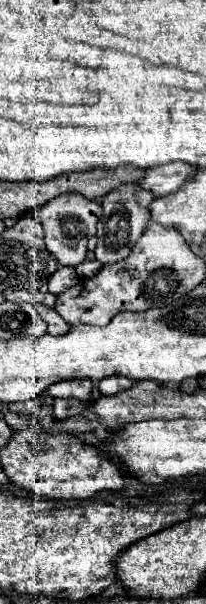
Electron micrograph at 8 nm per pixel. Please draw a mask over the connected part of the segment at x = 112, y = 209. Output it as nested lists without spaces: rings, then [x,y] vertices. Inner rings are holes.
[[[122,185],[114,191],[110,191],[104,199],[102,199],[102,219],[98,221],[98,245],[94,249],[96,259],[102,265],[108,263],[118,263],[124,257],[130,255],[134,243],[140,239],[140,235],[146,231],[146,225],[150,221],[150,215],[146,213],[146,205],[154,199],[154,195],[150,195],[148,191],[140,191],[134,185]]]

